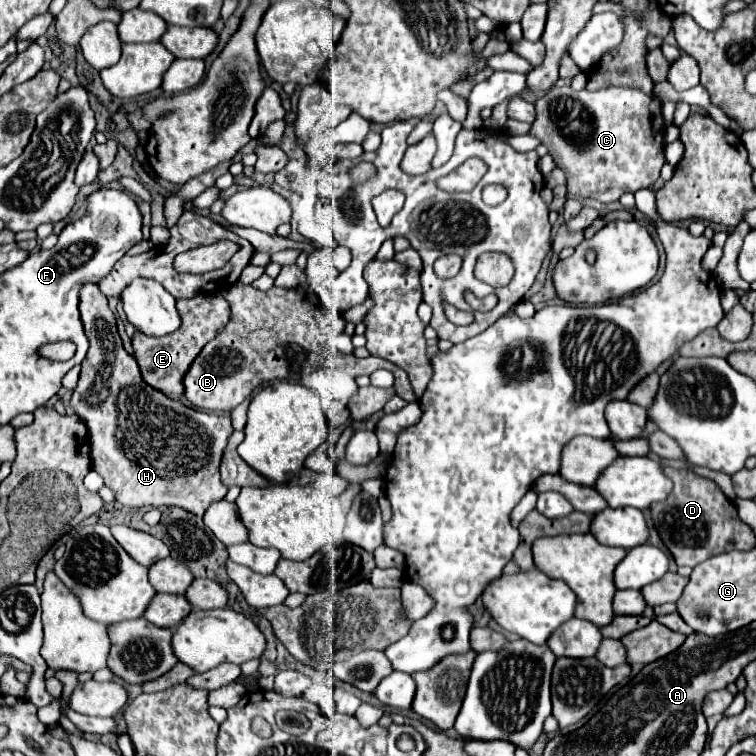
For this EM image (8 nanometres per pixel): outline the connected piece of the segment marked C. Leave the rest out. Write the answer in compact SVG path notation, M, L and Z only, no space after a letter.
M553 87L535 101L537 121L531 135L539 137L567 173L567 191L574 196L591 197L601 203L613 203L623 193L651 187L665 165L661 101L629 87L609 87L601 91L573 91L571 87Z

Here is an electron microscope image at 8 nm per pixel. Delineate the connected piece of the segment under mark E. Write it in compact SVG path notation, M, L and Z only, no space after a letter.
M207 293L197 295L193 299L181 299L177 301L177 307L183 307L183 323L179 331L173 331L165 337L143 335L141 331L135 331L133 335L133 355L139 363L143 381L153 389L163 391L171 399L179 399L183 395L183 375L187 375L191 363L195 361L203 345L209 343L215 335L219 335L231 319L229 303L223 299L221 293Z

